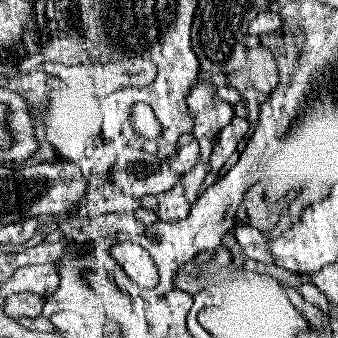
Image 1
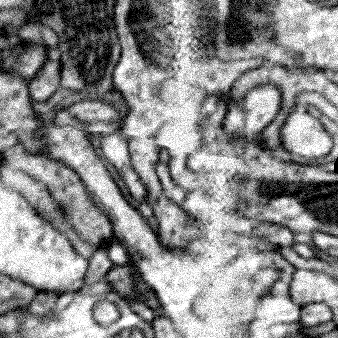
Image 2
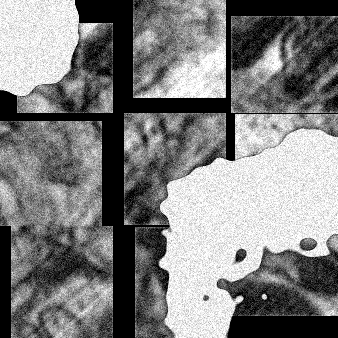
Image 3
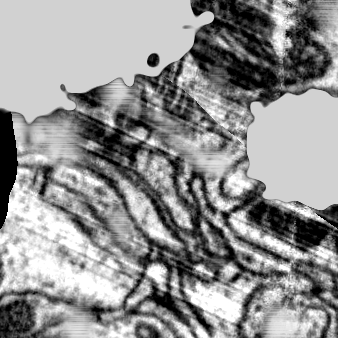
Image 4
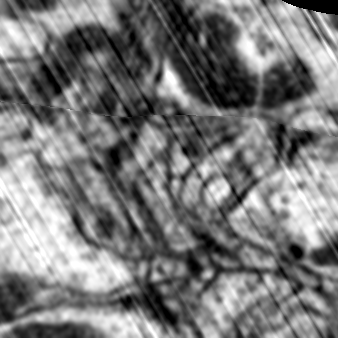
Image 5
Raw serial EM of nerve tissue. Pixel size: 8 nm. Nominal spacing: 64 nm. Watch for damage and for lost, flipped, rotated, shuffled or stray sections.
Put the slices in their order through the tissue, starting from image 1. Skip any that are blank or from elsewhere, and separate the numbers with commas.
1, 2, 4, 3, 5

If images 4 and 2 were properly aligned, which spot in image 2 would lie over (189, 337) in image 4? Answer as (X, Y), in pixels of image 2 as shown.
(149, 317)

